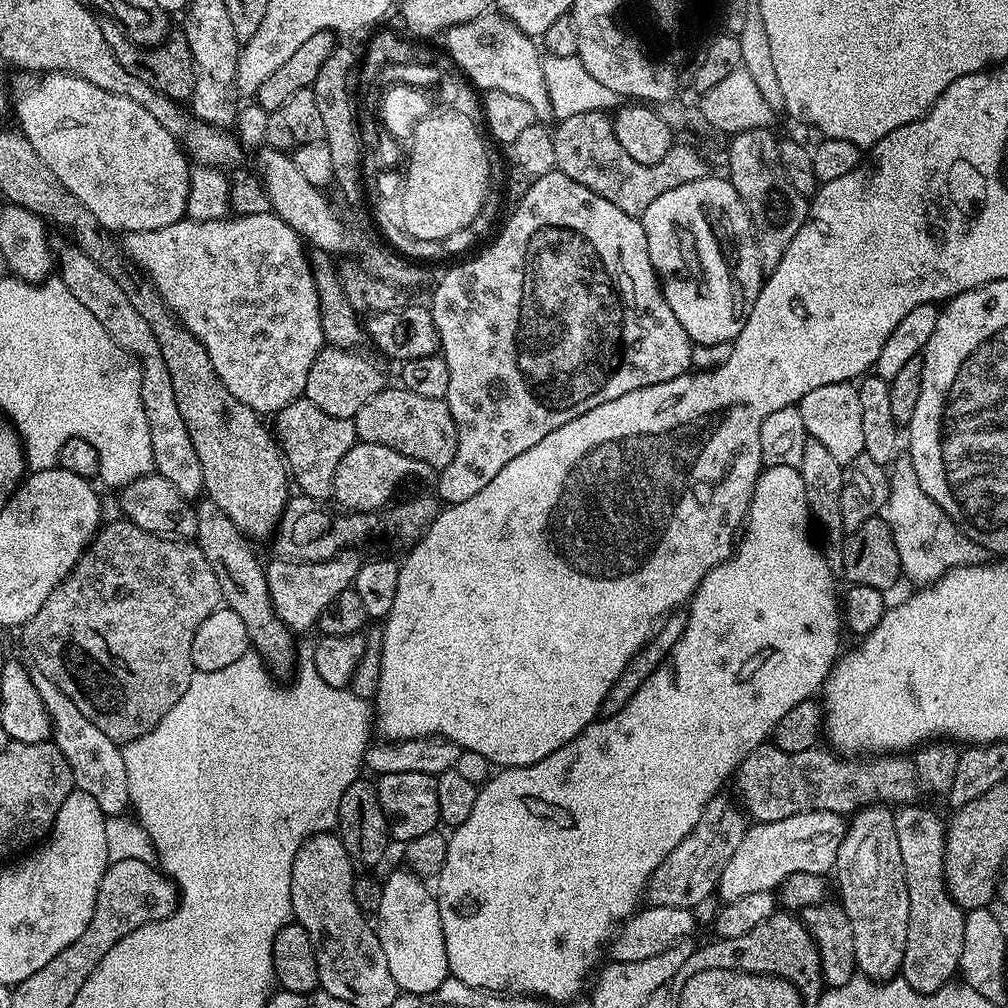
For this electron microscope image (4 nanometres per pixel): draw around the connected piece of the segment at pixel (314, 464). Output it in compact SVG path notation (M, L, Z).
M303 398L295 400L287 404L281 412L275 413L276 428L274 427L274 436L278 441L284 463L290 473L291 479L294 481L303 495L322 500L325 502L333 499L332 483L334 482L334 470L338 470L338 462L342 462L342 458L346 458L346 450L350 450L358 443L356 435L356 425L352 420L343 420L342 418L334 418L330 414L326 414L322 410L318 410L318 406L314 406L314 402Z

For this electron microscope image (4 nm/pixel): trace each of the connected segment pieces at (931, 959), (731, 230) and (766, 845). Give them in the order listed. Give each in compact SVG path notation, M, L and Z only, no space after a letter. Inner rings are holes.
M904 806L895 813L898 850L902 852L902 870L910 904L906 950L902 954L899 975L914 990L936 992L957 975L966 912L956 905L944 886L945 821L940 821L928 808L916 807Z
M709 174L666 190L646 206L642 217L660 288L693 345L735 340L762 283L750 214L731 180L720 176Z
M803 812L778 822L753 823L746 830L738 850L726 862L718 885L721 901L737 900L745 894L771 892L790 874L809 873L823 876L833 871L838 846L844 837L846 820L839 812Z

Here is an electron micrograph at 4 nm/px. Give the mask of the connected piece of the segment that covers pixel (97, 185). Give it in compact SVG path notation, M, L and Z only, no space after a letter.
M49 72L43 78L33 80L36 81L17 100L16 97L14 100L16 120L20 123L17 124L19 131L23 132L30 142L30 146L34 146L38 158L42 158L42 162L46 162L46 166L50 166L50 170L54 170L58 182L62 182L62 186L66 186L66 190L70 190L70 194L74 194L74 198L78 198L82 202L82 206L86 206L86 210L90 210L90 214L94 214L94 218L98 218L101 228L112 234L117 234L116 232L120 232L119 234L146 232L158 230L162 226L170 226L174 222L185 219L188 211L192 168L185 149L176 137L168 133L166 126L161 126L147 110L142 110L142 106L138 106L138 102L134 102L130 98L122 98L118 94L110 94L106 90L86 82L80 76L69 76L67 72Z

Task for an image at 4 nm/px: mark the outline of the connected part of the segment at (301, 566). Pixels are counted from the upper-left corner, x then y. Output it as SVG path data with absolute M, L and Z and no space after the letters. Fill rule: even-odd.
M356 550L339 552L334 558L322 562L276 558L273 559L272 565L270 563L267 565L269 596L272 599L272 604L276 609L276 614L291 628L293 633L300 634L307 628L315 629L319 625L322 610L326 610L326 606L330 606L330 602L334 602L334 598L338 598L338 594L342 594L342 590L355 585L356 575L362 563L362 556L359 556L358 553L359 551Z

